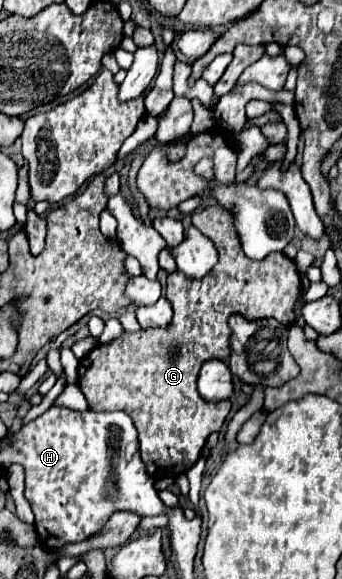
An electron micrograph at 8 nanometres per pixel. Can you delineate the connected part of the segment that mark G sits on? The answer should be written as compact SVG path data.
M213 205L213 207L197 209L193 213L193 225L207 239L213 241L219 253L219 261L203 279L191 279L181 275L179 271L167 277L165 297L171 301L171 307L173 307L173 319L169 327L141 329L135 333L123 331L111 343L97 345L91 351L91 355L87 355L79 363L79 367L85 367L83 377L79 369L79 389L83 391L89 403L89 409L95 409L95 411L121 409L129 413L139 435L141 459L145 463L147 473L153 479L177 477L185 473L189 467L193 467L197 459L201 457L207 437L211 433L219 433L229 415L231 410L229 400L217 401L217 403L205 401L197 391L197 373L201 365L209 359L227 359L231 355L229 317L237 313L245 317L247 321L277 319L279 323L290 326L295 323L295 303L301 295L301 275L297 271L295 261L289 259L285 253L273 253L265 257L261 263L253 263L253 259L247 259L247 255L241 251L241 243L237 243L237 235L233 235L233 223L229 223L229 215L225 215L221 207Z

